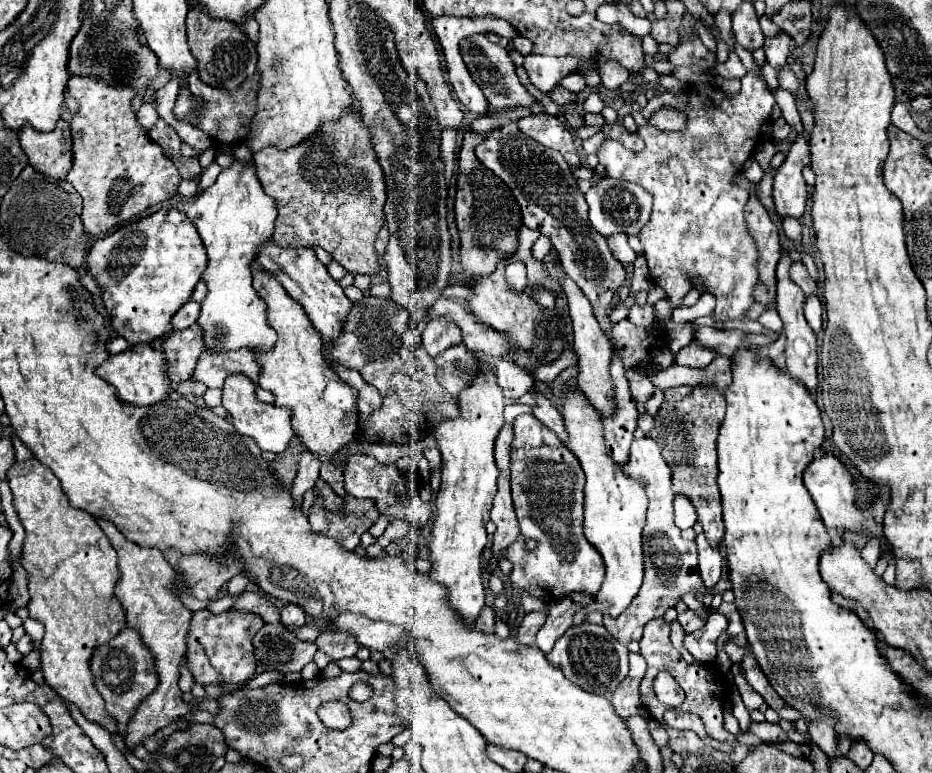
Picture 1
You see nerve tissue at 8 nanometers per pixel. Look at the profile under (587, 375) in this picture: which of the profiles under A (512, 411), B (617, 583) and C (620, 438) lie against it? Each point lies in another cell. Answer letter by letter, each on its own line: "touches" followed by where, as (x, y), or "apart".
A: apart
B: touches (586, 397)
C: touches (613, 386)

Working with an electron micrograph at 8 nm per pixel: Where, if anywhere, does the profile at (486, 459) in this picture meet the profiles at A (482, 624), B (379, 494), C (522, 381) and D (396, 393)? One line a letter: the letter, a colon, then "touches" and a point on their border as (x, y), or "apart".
A: touches (478, 614)
B: touches (431, 518)
C: touches (499, 386)
D: touches (448, 417)

